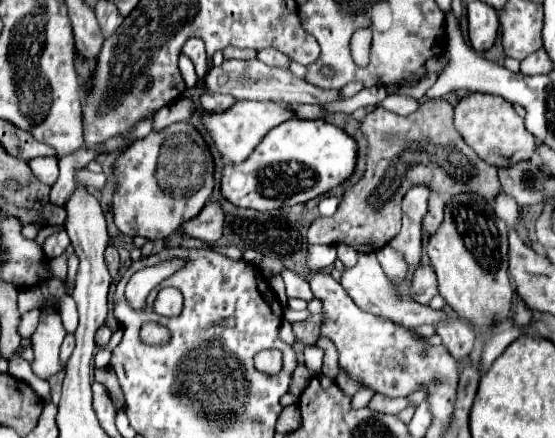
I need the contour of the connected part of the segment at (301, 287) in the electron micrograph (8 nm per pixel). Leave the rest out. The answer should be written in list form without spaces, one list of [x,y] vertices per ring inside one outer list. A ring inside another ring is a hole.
[[[286,269],[282,273],[282,279],[284,279],[284,285],[286,285],[286,295],[288,297],[296,297],[296,299],[304,299],[304,301],[310,301],[314,297],[308,281],[304,277],[298,277],[296,273]]]

